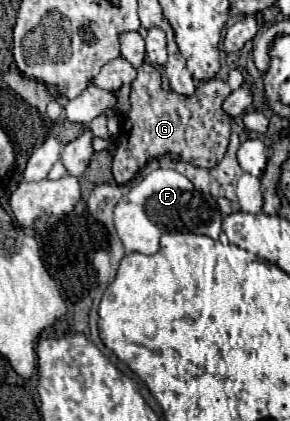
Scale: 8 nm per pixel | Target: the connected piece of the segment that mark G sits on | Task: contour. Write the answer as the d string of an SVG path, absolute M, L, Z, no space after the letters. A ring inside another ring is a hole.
M143 62L131 84L130 112L122 123L120 146L112 164L112 174L118 184L128 184L146 164L148 156L158 158L162 154L174 154L198 168L214 168L226 154L230 140L230 116L222 110L222 102L236 84L240 84L238 78L234 82L212 78L202 82L194 96L174 96L172 90L162 90L161 74L158 72L151 64ZM194 132L200 132L200 136L194 136Z

